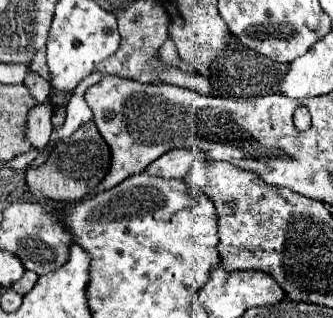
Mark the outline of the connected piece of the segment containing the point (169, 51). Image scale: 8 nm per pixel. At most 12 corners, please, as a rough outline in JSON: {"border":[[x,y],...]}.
{"border":[[170,38],[160,47],[159,53],[166,63],[196,75],[194,67],[180,60]]}

